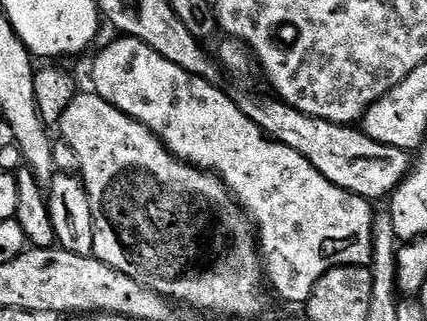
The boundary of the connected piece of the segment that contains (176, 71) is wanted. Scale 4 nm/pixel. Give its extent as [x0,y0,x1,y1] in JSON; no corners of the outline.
[91,37,376,304]

